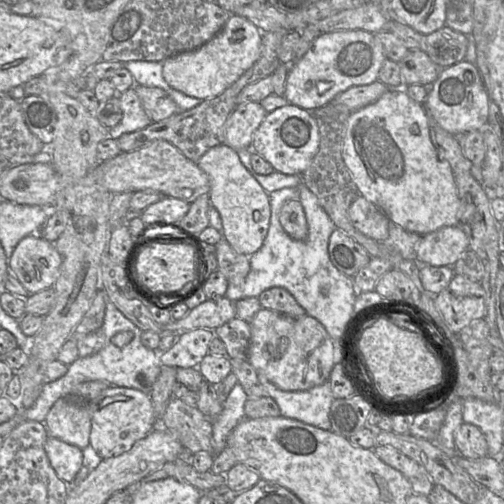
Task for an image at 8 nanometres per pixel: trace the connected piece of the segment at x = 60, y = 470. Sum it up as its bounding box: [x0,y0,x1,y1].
[45,436,85,486]

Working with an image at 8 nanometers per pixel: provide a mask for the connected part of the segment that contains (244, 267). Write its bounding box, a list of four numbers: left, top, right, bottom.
[215,239,250,285]

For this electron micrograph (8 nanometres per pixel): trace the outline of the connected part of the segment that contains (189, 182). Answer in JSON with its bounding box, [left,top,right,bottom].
[99,140,210,204]

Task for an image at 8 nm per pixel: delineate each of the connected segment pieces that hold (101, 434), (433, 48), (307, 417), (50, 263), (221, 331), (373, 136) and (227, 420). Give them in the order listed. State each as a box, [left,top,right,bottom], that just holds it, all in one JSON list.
[[90,386,159,458],[383,19,471,68],[258,373,334,430],[8,234,62,294],[214,317,250,359],[342,87,461,235],[212,383,248,454]]

